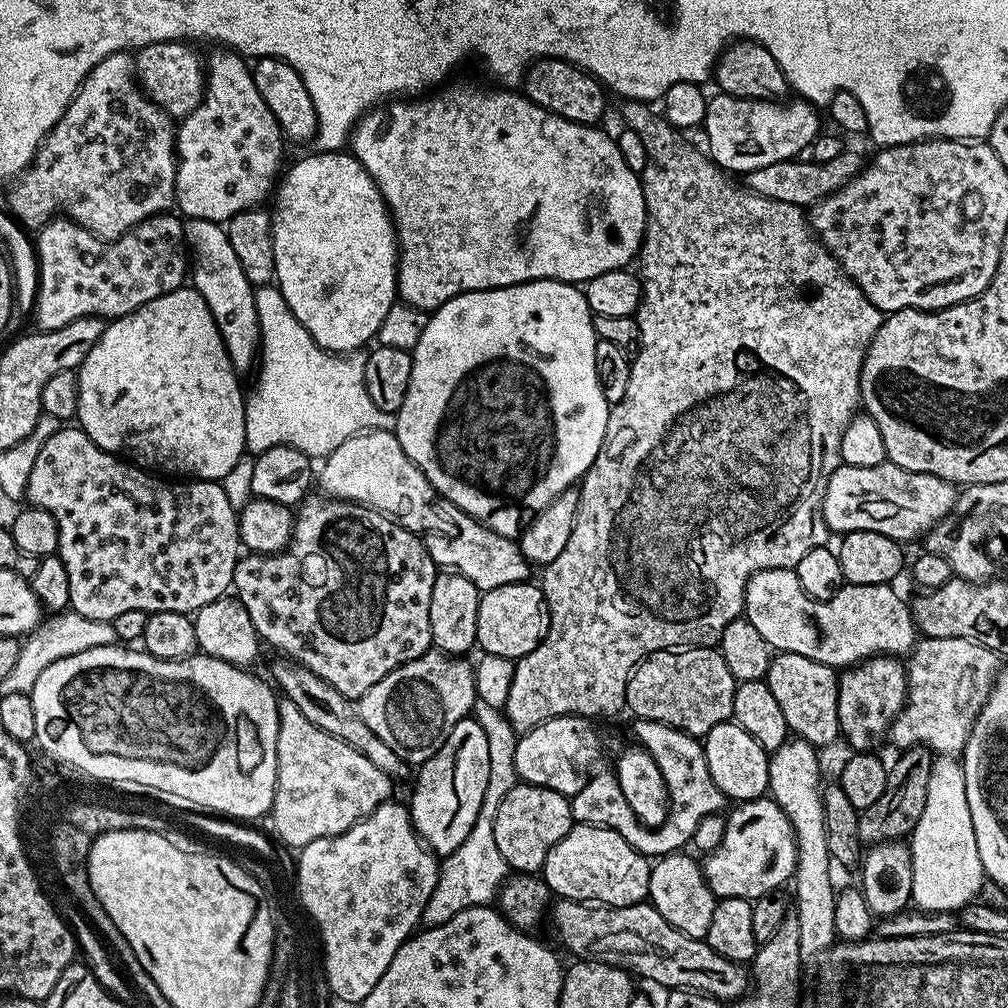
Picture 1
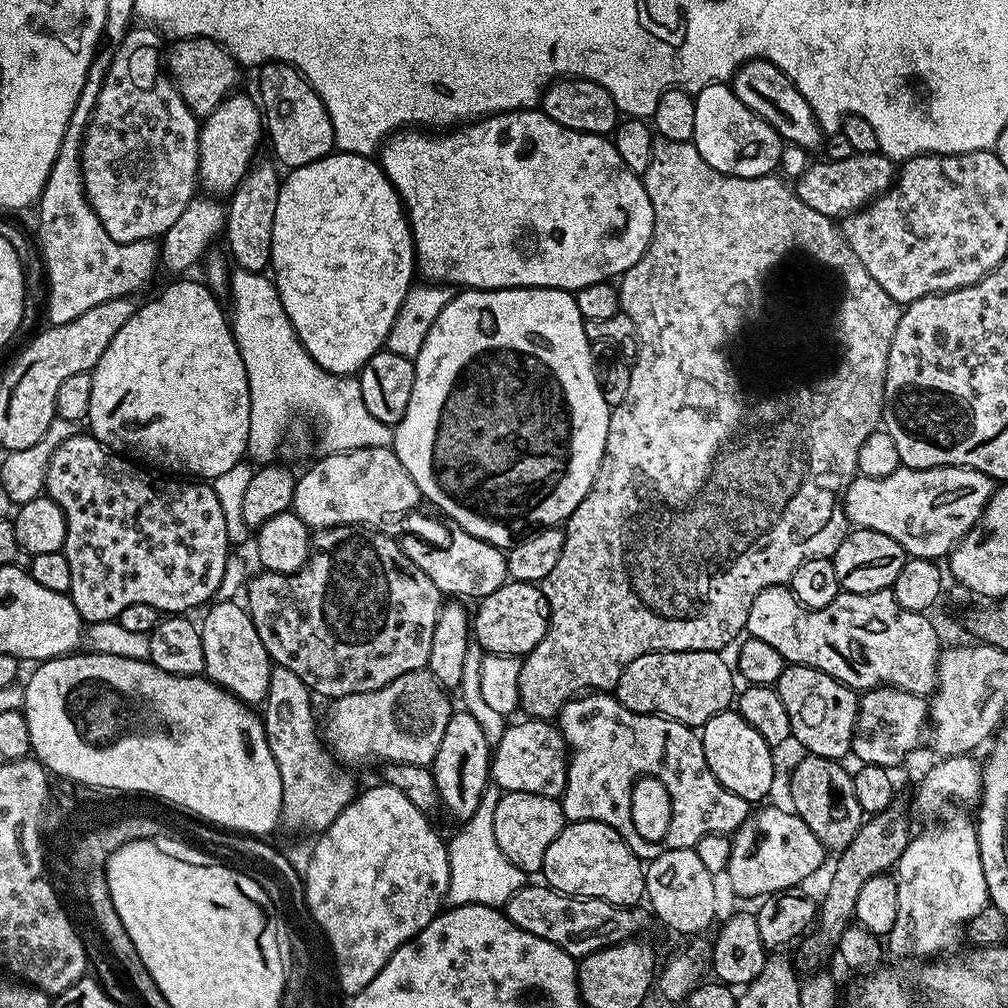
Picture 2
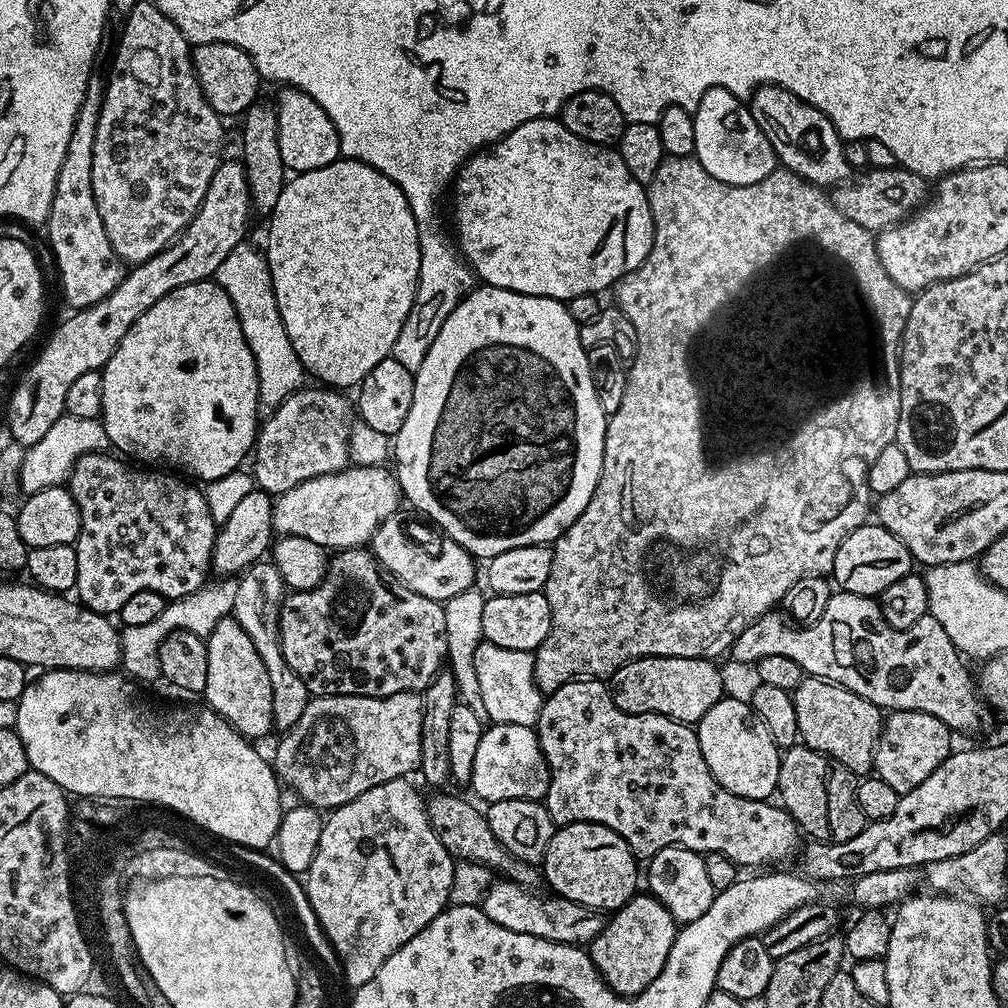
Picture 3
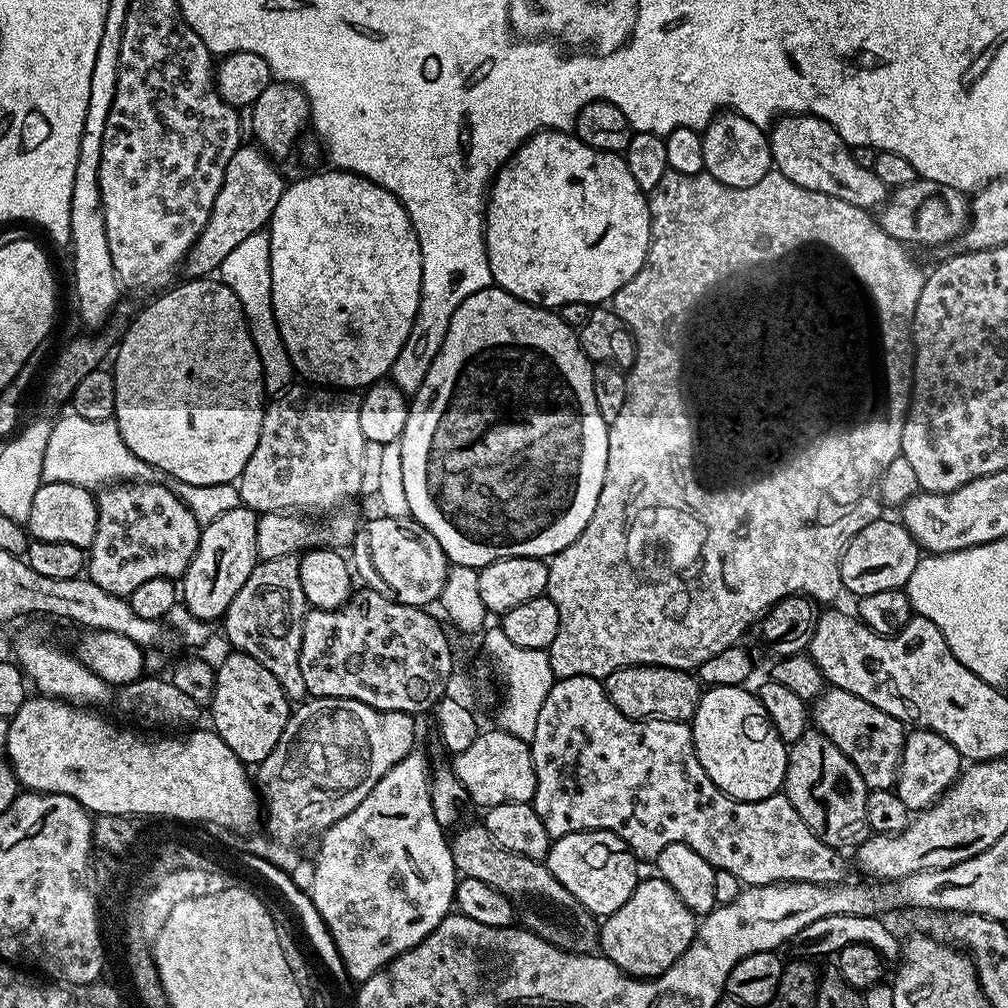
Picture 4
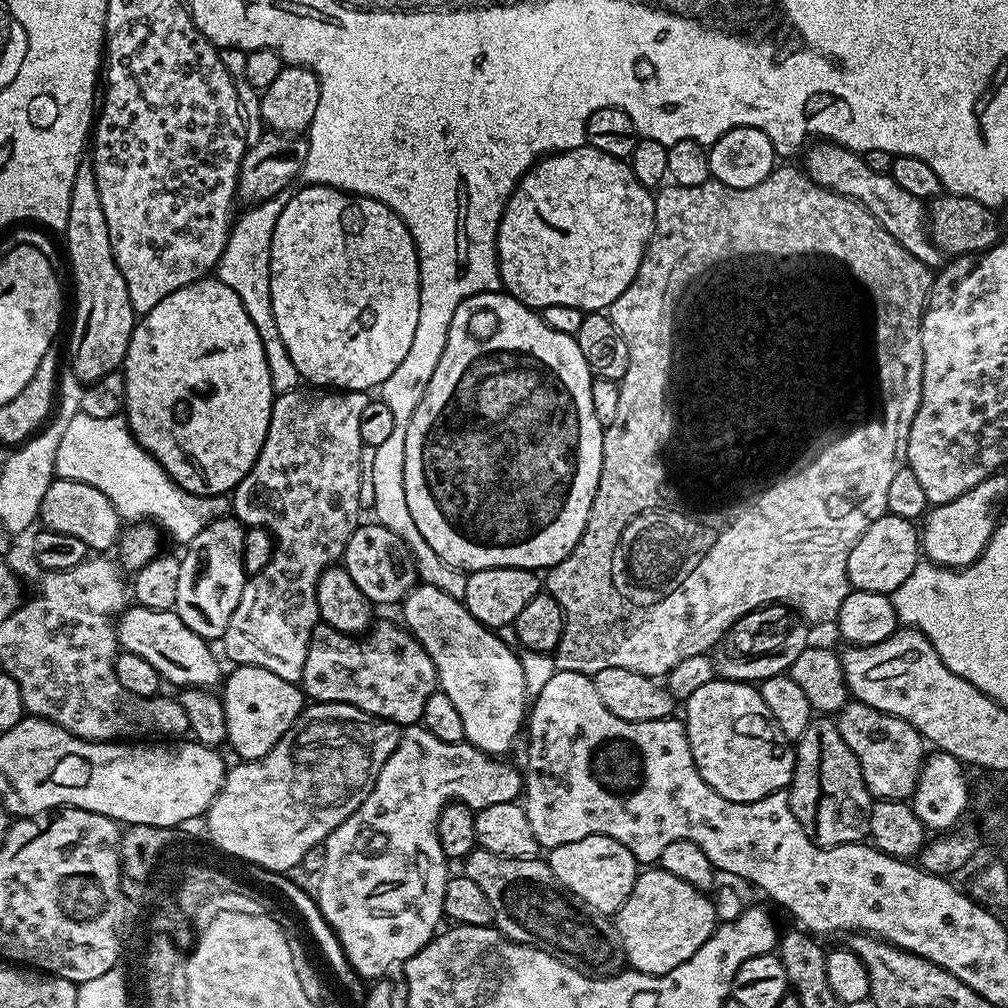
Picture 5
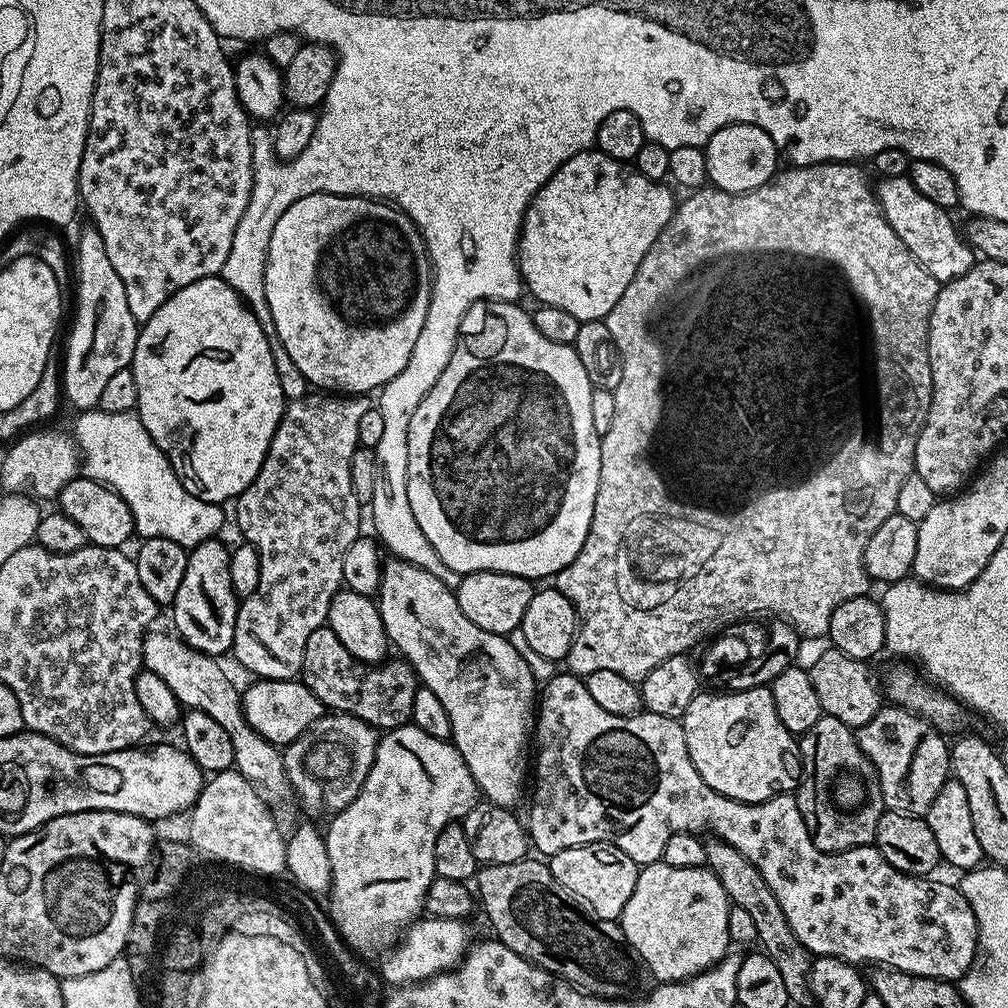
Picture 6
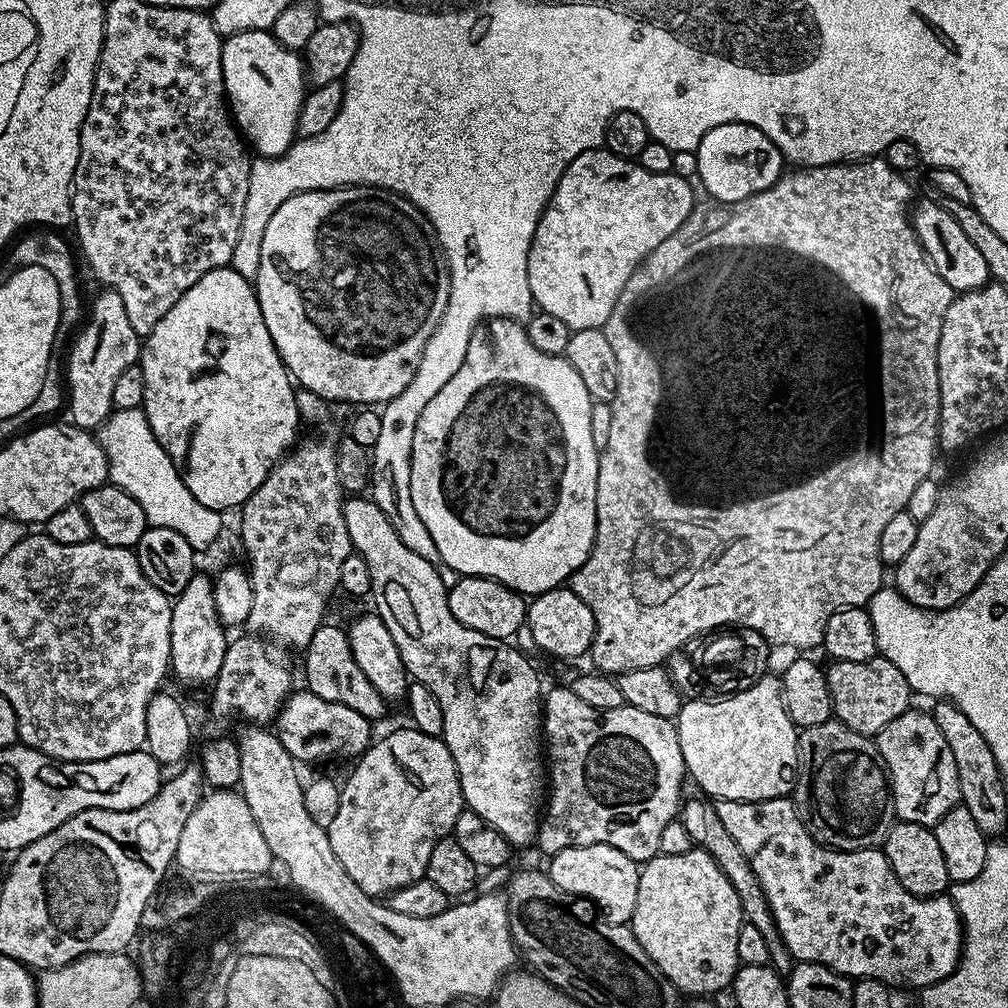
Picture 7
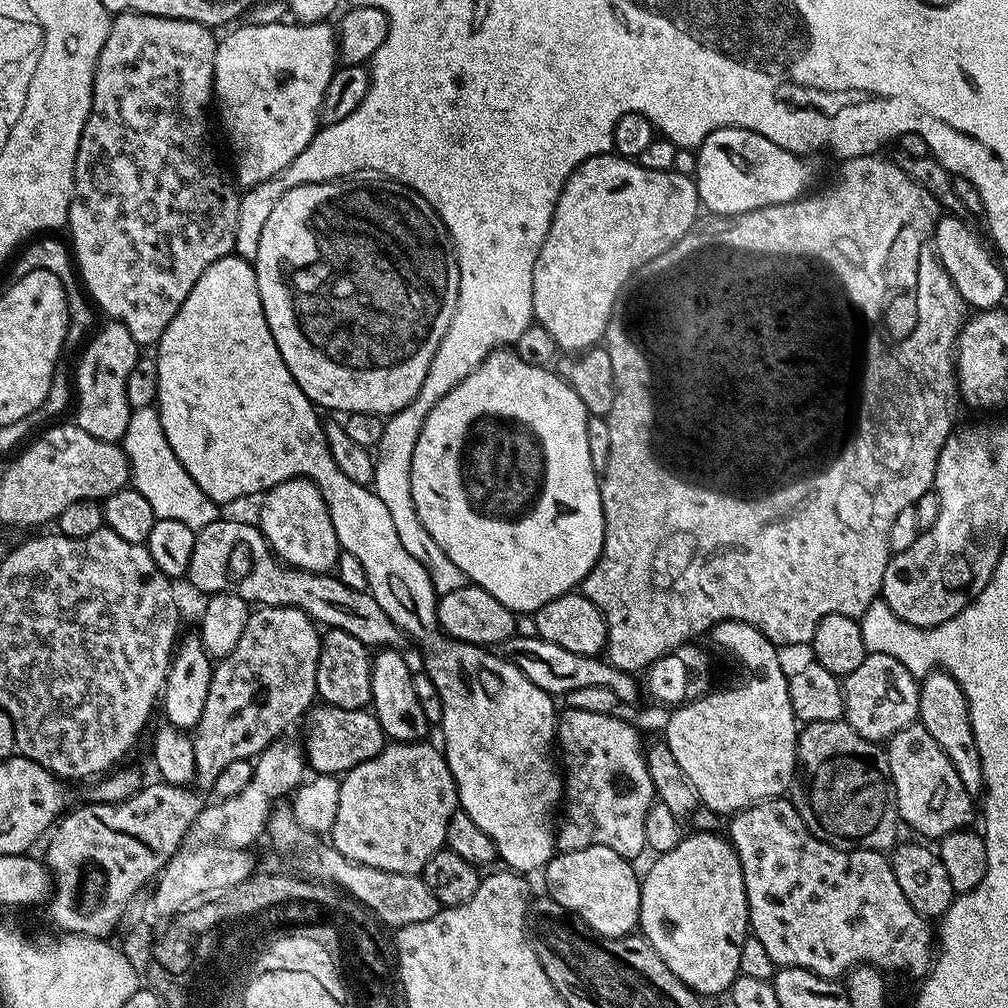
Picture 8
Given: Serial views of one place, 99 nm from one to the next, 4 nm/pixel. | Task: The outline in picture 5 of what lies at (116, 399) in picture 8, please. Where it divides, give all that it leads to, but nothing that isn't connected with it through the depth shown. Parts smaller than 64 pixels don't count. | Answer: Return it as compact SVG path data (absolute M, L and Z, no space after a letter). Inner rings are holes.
M81 159L74 174L70 214L62 236L68 243L68 260L76 279L76 317L72 320L72 341L68 344L66 360L80 381L91 382L123 365L138 319L126 290L126 278L122 278L122 270L118 270L118 262L114 262L110 230L106 226L106 213L102 210L102 197L98 194L96 171L91 159Z

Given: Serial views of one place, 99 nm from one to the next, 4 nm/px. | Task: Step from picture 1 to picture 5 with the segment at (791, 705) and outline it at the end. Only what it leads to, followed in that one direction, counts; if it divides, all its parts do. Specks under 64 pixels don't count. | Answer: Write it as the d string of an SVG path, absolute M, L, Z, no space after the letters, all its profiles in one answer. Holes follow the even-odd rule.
M859 702L845 704L835 721L842 734L842 742L854 750L854 758L858 758L864 781L873 797L907 801L916 789L926 759L926 741L917 728L894 714L874 710L874 706Z

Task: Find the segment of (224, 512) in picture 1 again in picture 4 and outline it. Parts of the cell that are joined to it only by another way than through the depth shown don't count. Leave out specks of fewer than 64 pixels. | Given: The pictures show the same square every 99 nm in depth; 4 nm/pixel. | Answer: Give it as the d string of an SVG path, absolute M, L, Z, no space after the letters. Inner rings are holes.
M117 482L96 496L98 522L86 556L86 576L112 595L126 598L150 578L183 577L198 550L202 525L175 491L160 483Z

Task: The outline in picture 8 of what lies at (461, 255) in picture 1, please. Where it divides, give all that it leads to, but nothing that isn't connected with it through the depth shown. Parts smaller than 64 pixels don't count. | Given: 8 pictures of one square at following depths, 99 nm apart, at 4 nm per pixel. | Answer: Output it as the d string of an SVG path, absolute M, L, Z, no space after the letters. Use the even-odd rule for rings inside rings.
M615 154L595 156L582 162L560 191L548 237L534 262L532 315L535 323L548 330L557 349L565 353L579 354L586 348L597 347L603 341L616 299L625 284L643 264L670 250L670 246L692 231L701 215L699 212L702 212L700 195L696 193L696 181L691 176L675 171L646 170L635 159Z

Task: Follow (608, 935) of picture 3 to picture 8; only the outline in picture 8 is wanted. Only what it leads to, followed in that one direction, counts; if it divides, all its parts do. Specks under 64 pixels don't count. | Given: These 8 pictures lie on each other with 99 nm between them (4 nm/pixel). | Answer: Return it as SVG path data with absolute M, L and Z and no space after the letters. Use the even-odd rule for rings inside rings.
M693 831L691 834L685 835L679 842L678 846L674 846L674 850L666 850L659 853L655 857L656 860L648 868L648 873L643 873L640 881L640 922L639 931L642 933L649 946L656 951L658 958L662 958L662 962L666 962L666 966L670 966L670 970L674 970L676 977L683 982L687 988L691 988L693 992L701 997L716 996L719 992L727 993L735 982L737 976L740 975L740 959L742 958L742 942L750 934L750 925L748 923L748 899L746 898L746 886L744 885L744 875L742 874L742 866L740 859L736 853L736 849L723 835L714 832L698 832Z

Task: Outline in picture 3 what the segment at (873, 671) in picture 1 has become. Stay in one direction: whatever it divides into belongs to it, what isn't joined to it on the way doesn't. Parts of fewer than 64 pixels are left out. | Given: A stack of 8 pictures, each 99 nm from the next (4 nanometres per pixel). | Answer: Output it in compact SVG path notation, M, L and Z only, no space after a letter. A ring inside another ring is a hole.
M889 711L882 724L882 742L876 746L875 775L901 794L914 790L952 755L952 739L952 729L946 726L946 722L934 718L934 714Z

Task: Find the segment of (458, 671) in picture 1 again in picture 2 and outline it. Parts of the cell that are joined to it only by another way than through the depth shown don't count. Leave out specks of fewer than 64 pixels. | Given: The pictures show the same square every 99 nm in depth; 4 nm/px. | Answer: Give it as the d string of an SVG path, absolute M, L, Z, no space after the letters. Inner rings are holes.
M427 670L402 674L402 678L394 678L394 682L373 692L337 696L329 703L332 705L328 708L324 724L322 720L322 739L325 745L335 749L341 761L364 760L372 755L389 764L431 765L438 754L438 746L442 746L442 734L446 734L446 726L454 711L448 696L449 693Z

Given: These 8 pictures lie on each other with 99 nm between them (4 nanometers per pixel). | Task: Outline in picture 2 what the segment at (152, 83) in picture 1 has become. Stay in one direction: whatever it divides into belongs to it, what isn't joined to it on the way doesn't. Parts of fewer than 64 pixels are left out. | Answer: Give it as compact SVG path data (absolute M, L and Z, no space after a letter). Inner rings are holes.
M187 36L184 40L176 40L173 48L166 52L166 71L172 77L188 109L198 118L209 116L223 100L237 91L236 83L240 80L241 65L218 42L205 36Z

